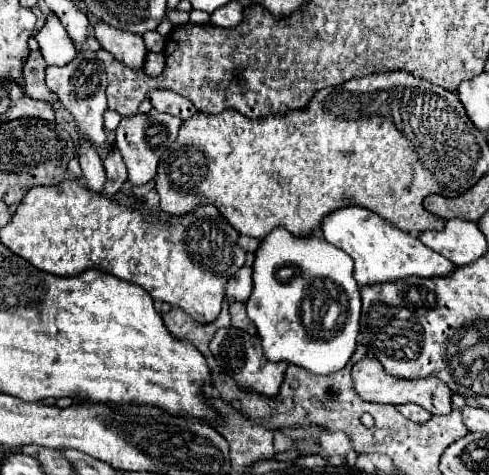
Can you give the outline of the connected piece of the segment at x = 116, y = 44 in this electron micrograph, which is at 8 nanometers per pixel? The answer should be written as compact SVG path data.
M97 22L93 26L93 36L97 38L97 42L101 44L103 50L111 52L117 60L125 62L125 66L135 68L135 70L143 68L147 48L145 48L145 42L139 34L115 30L103 22Z

